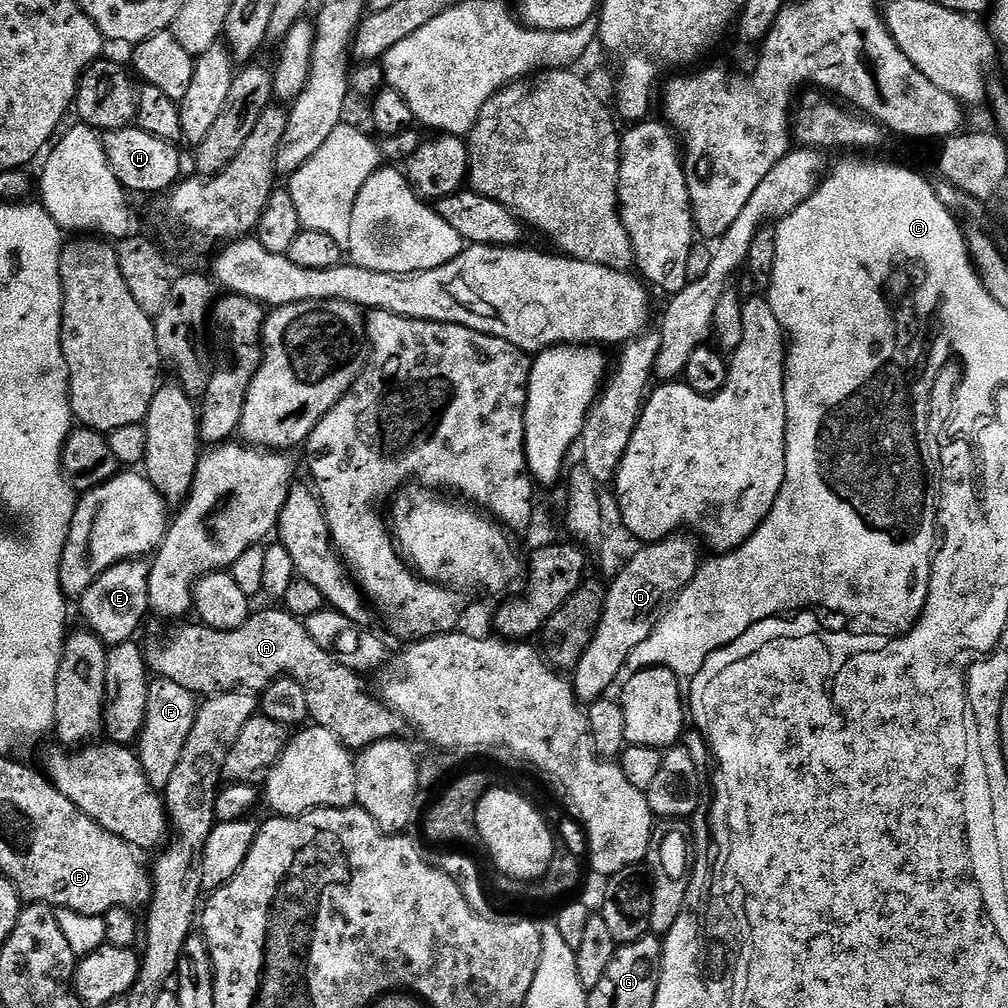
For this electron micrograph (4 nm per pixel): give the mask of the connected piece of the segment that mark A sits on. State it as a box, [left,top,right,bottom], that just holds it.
[146,606,406,750]

